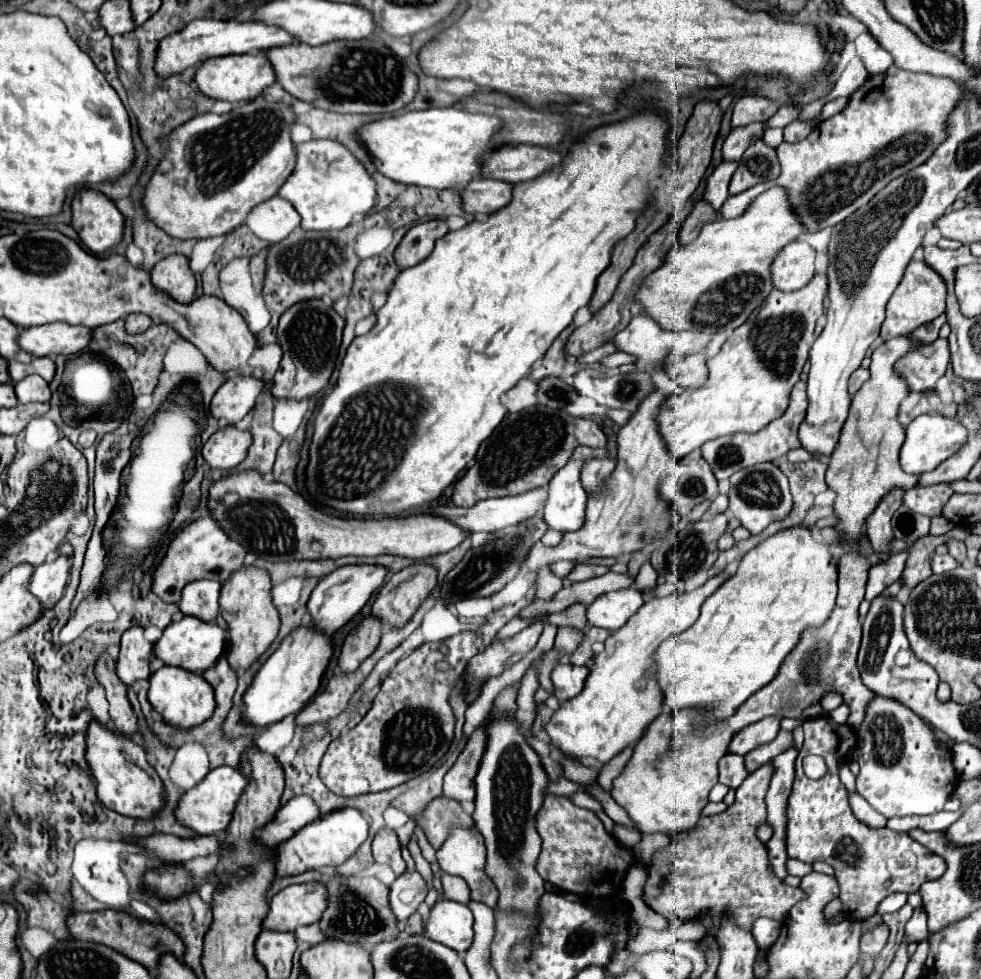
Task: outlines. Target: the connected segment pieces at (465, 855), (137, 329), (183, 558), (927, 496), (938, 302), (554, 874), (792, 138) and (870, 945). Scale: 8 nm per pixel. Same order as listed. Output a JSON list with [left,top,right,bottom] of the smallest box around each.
[[437,829,497,909],[125,315,151,335],[151,515,247,603],[903,483,953,517],[881,261,947,341],[537,795,633,897],[785,121,813,143],[861,923,889,957]]

